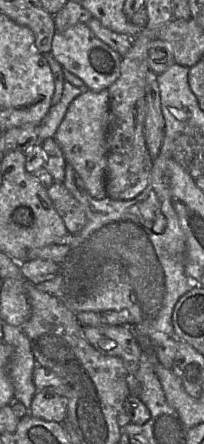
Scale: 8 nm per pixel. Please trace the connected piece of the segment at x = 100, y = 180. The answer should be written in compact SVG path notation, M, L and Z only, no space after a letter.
M87 90L69 105L59 125L54 140L58 143L66 163L69 163L84 183L89 195L103 199L106 194L107 145L106 135L109 122L109 92Z

